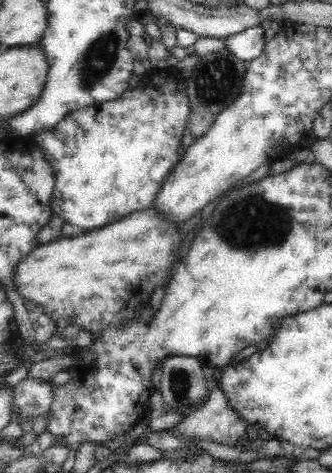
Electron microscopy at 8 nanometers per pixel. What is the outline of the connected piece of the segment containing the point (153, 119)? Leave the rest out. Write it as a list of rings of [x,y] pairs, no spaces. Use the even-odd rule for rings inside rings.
[[[175,67],[146,75],[143,85],[123,91],[113,102],[103,102],[72,111],[53,129],[33,135],[36,146],[55,174],[52,211],[81,229],[99,229],[115,224],[135,211],[152,208],[164,179],[179,161],[179,146],[190,114],[186,78]]]

